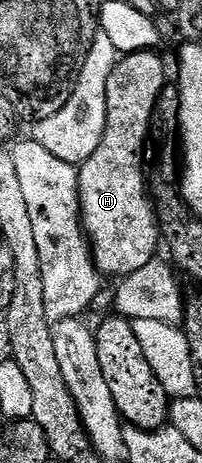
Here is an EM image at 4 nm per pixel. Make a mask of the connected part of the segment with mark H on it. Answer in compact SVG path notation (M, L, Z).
M153 50L149 51L132 51L123 54L119 58L116 69L112 69L112 77L108 77L108 109L106 113L106 128L104 129L104 137L100 141L100 149L96 149L96 153L92 153L92 157L88 157L86 163L78 167L78 206L82 217L82 229L86 233L86 238L90 244L90 254L94 257L94 264L99 275L109 277L121 277L123 275L131 275L136 273L136 269L141 269L144 265L148 265L148 261L156 258L160 251L160 232L158 230L158 219L154 216L154 204L150 202L148 188L146 185L146 177L144 174L144 164L142 162L142 153L146 145L146 134L150 132L150 118L152 117L152 109L156 103L156 97L161 93L162 88L167 86L166 67L162 64L162 59Z

